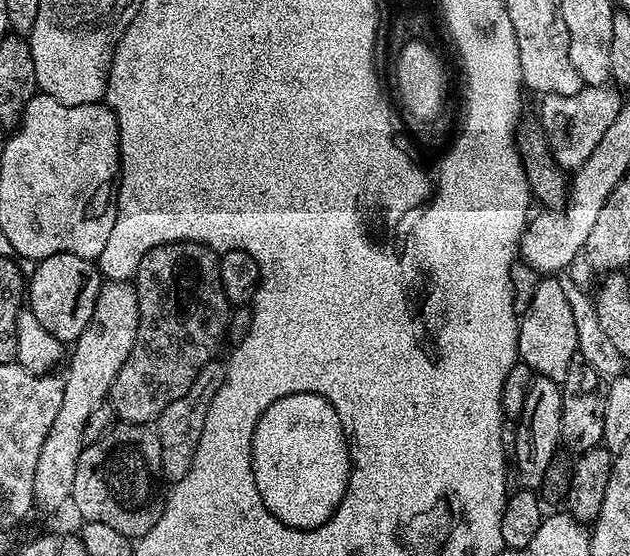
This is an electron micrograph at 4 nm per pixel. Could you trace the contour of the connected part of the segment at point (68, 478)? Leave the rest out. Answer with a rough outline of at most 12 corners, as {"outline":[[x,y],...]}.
{"outline":[[104,282],[37,453],[34,506],[68,506],[85,421],[137,341],[130,282]]}

